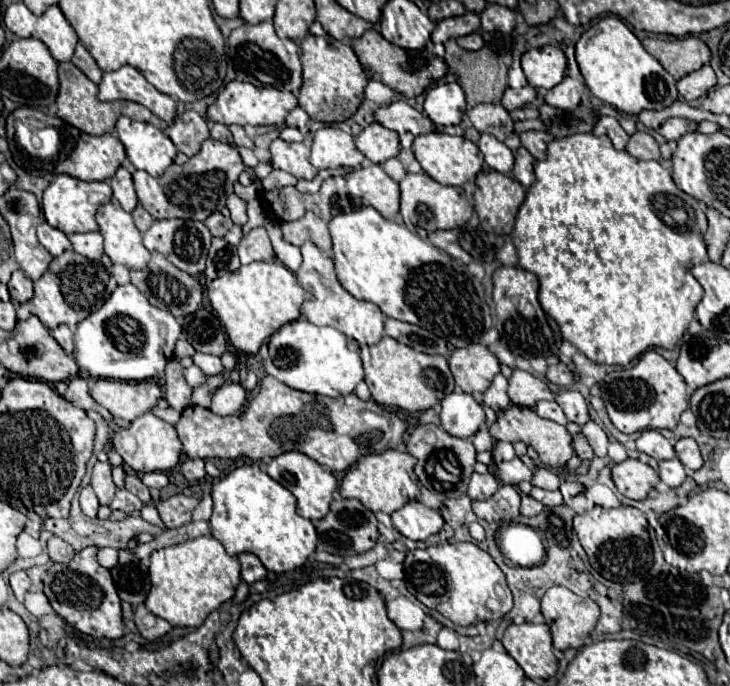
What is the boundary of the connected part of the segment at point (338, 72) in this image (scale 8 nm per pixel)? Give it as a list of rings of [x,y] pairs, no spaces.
[[[308,35],[300,45],[300,59],[304,69],[304,81],[298,95],[298,105],[320,123],[342,123],[350,119],[364,99],[364,87],[368,83],[364,69],[348,43],[340,43],[330,35]]]

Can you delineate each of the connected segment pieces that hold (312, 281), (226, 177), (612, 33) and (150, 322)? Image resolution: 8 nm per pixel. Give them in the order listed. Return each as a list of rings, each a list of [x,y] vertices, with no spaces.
[[[304,243],[302,245],[302,257],[304,257],[304,263],[296,271],[296,279],[298,279],[298,285],[302,289],[306,289],[308,293],[314,295],[312,301],[302,305],[302,315],[310,323],[330,325],[330,327],[338,329],[340,333],[344,333],[346,337],[356,339],[358,343],[376,345],[384,335],[384,313],[380,311],[380,307],[374,305],[374,303],[366,303],[366,301],[360,301],[360,299],[352,297],[338,281],[332,257],[326,255],[324,251],[320,251],[316,245]]]
[[[208,139],[200,147],[200,151],[192,155],[184,165],[172,163],[160,177],[152,177],[144,171],[136,171],[132,177],[138,201],[154,219],[180,217],[180,219],[204,221],[208,215],[222,211],[222,207],[226,205],[226,197],[234,191],[232,185],[238,181],[238,175],[242,171],[244,163],[232,145]]]
[[[602,17],[576,43],[576,61],[590,93],[628,117],[642,109],[664,109],[678,97],[674,77],[642,47],[638,37],[618,19]]]
[[[118,285],[108,301],[80,321],[74,333],[74,359],[82,371],[98,379],[146,381],[164,375],[166,363],[172,359],[174,343],[182,327],[172,313],[150,305],[150,301],[132,285]]]

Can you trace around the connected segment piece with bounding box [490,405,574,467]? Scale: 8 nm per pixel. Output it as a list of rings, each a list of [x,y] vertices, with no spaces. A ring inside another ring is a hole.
[[[512,405],[510,409],[500,411],[496,423],[490,427],[490,435],[496,441],[510,441],[510,443],[522,441],[522,443],[534,447],[536,453],[538,453],[538,457],[540,457],[540,461],[544,465],[548,465],[548,467],[562,467],[574,455],[572,435],[568,433],[568,429],[562,427],[562,425],[558,425],[558,423],[554,423],[554,421],[538,417],[536,411],[532,411],[528,407],[516,407],[516,405]]]

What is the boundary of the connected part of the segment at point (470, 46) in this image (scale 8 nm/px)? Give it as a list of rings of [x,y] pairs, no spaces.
[[[470,33],[470,35],[464,35],[464,37],[458,37],[456,43],[462,47],[462,49],[468,49],[468,51],[478,51],[484,41],[480,37],[480,33]]]

